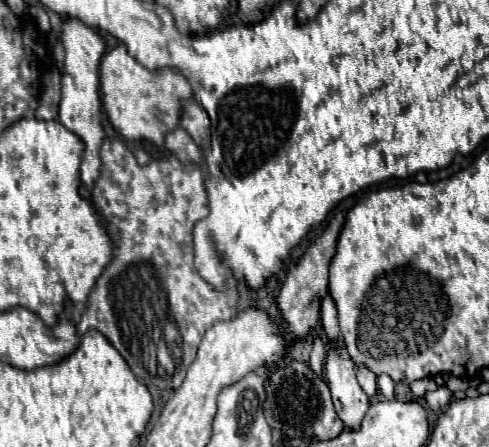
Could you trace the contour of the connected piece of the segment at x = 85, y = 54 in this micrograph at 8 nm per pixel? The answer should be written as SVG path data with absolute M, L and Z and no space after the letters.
M65 19L63 25L63 45L65 45L65 75L61 77L61 103L59 103L59 121L71 133L75 133L85 149L81 161L81 197L89 199L95 179L99 177L99 149L105 137L101 125L101 99L99 99L99 61L105 51L105 41L97 33L97 29L87 27L79 19Z

